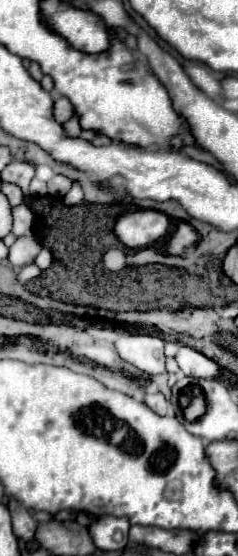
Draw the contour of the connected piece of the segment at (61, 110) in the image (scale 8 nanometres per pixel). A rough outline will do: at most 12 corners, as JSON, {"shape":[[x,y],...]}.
{"shape":[[65,97],[55,99],[55,121],[65,123],[73,107]]}

